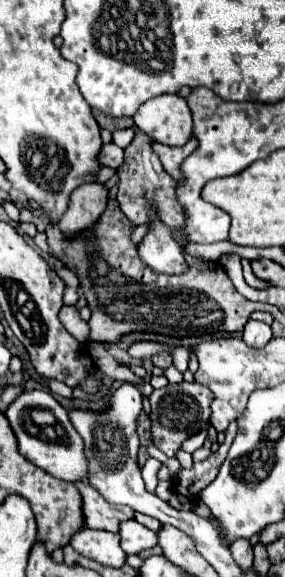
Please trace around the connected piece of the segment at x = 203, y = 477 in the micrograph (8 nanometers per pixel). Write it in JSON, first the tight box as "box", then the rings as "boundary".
{"box":[175,423,237,499],"boundary":[[[231,423],[225,431],[225,441],[219,447],[219,451],[211,453],[205,461],[193,463],[191,469],[181,469],[179,479],[175,479],[175,493],[187,497],[187,499],[199,499],[199,493],[217,477],[219,465],[225,461],[233,440],[237,435],[237,423]]]}

